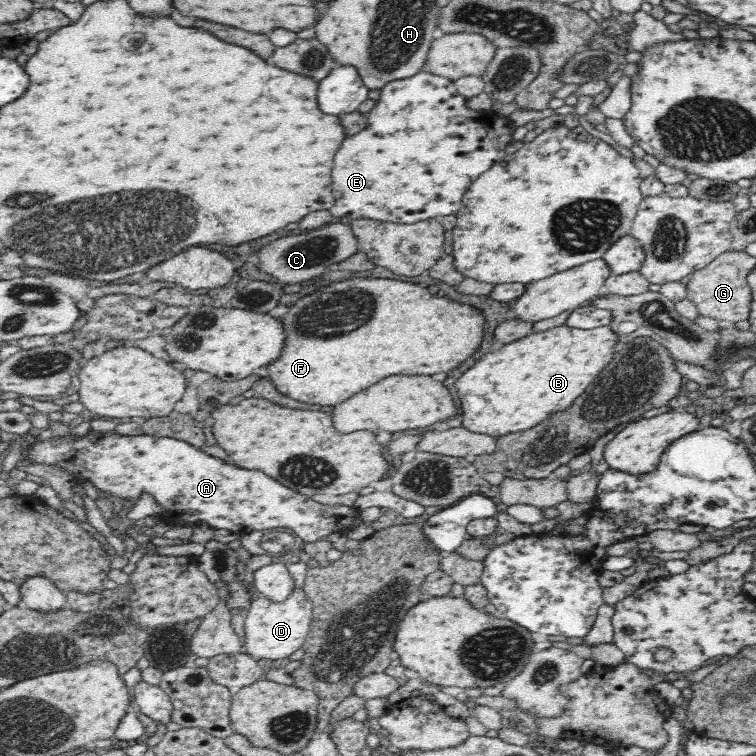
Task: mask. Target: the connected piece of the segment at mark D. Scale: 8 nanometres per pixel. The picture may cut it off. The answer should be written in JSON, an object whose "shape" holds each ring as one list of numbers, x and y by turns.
{"shape":[[294,588,290,598,284,602,272,602,269,598,252,596,245,611,242,642,244,654,261,663,278,663,287,661,291,654,300,650,309,636,310,623,313,617,313,606,305,591]]}

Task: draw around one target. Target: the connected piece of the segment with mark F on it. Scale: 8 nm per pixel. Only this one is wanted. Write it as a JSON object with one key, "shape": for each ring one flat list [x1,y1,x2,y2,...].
{"shape":[[354,278,353,280,344,280,344,282,329,283,323,288,317,289,315,292,299,299,296,304,290,307,290,311,282,315,282,329,284,329,285,345,282,348,280,356,265,368,268,371,268,378,275,386,275,389,298,402,308,402,308,404,318,404,318,406,334,406,340,404,344,400,348,400,350,396,354,396,356,392,370,388,372,384,376,384,382,378,388,378,392,374,418,374,418,376,432,376,438,372,448,372,454,366,458,366,460,362,464,362,470,354,480,347,483,337,484,317,474,307,464,304,458,304,448,298,438,298,437,295,431,296,425,286,411,284,408,282,399,282,398,280,386,280,384,278]]}

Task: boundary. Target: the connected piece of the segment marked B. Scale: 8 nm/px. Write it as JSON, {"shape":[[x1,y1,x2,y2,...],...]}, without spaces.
{"shape":[[563,325,544,333,531,333,517,342,504,345,496,352,486,353,456,380,462,406,461,426,474,434,485,434,496,439,538,426,546,418,554,417,574,405,611,361,617,345,618,337,612,333,610,326,580,330]]}

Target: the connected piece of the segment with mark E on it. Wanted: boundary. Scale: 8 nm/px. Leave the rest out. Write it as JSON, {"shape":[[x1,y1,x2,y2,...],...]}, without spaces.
{"shape":[[421,70,418,74,410,78,393,80,386,83,386,86,380,90,380,96,374,103,374,108,366,115,366,128,358,131,358,134,348,136,340,150,336,152,334,158,334,170,332,170,332,180,334,180,334,206,330,212,334,216,348,216,348,218,359,219,369,218,382,222,395,222,396,224,414,224,421,220,434,218,436,216,448,216,456,214,461,206,463,197,469,186,494,164,500,162,506,155,506,148,511,144,511,134,515,131,509,117,503,117,491,110,477,111,468,106,468,99,458,92,456,85,447,78,430,74,426,70]]}

